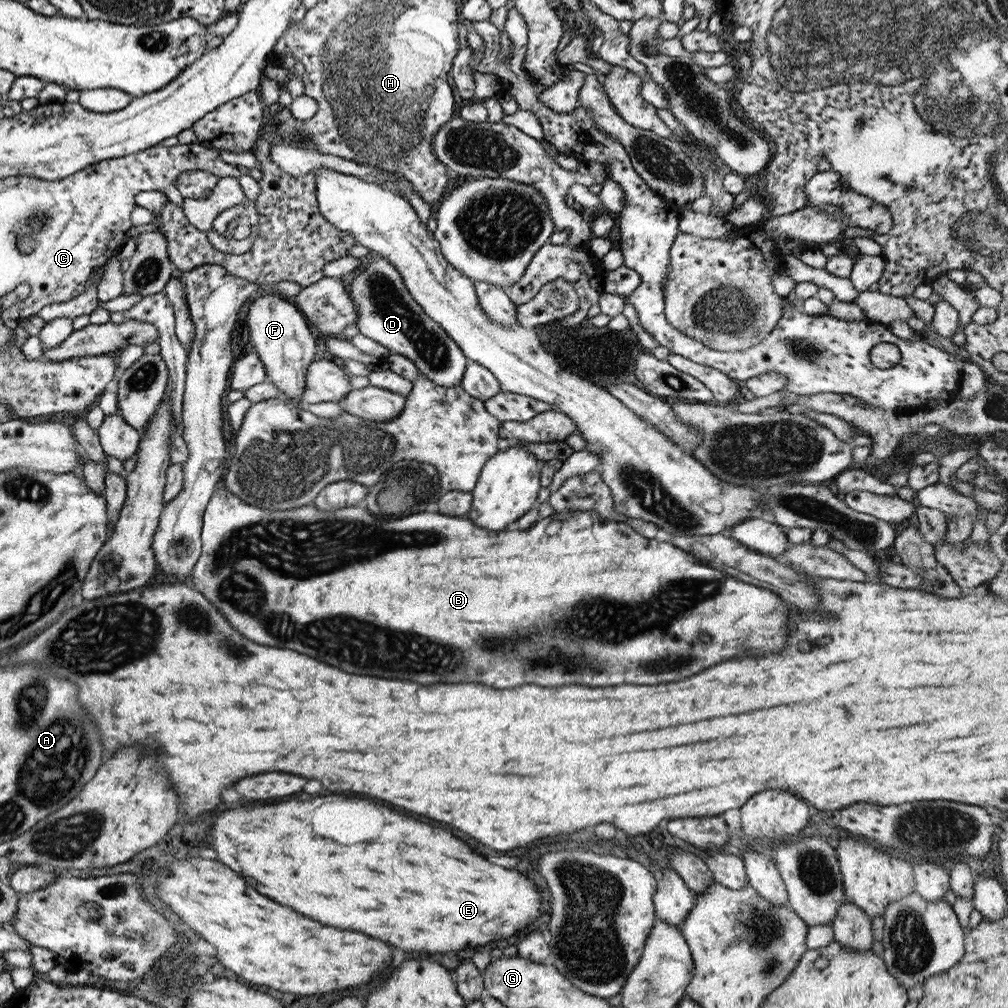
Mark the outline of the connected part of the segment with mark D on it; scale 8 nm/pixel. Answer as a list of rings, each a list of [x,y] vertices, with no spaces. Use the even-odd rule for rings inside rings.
[[[379,255],[359,270],[346,286],[354,303],[354,324],[359,333],[371,338],[393,354],[399,354],[415,364],[421,375],[442,387],[455,386],[462,379],[467,360],[461,349],[432,321],[423,309],[411,298],[395,267]]]

